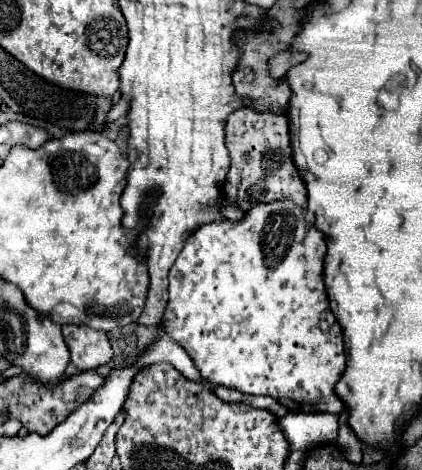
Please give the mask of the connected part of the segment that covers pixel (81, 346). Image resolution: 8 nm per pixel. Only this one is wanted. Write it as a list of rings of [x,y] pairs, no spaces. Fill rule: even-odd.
[[[68,324],[68,326],[62,326],[62,334],[64,334],[64,340],[66,340],[68,350],[70,350],[70,360],[78,370],[96,370],[112,360],[112,346],[108,342],[106,332],[92,330],[90,326]]]

